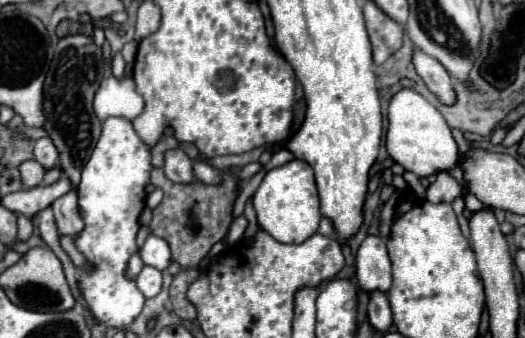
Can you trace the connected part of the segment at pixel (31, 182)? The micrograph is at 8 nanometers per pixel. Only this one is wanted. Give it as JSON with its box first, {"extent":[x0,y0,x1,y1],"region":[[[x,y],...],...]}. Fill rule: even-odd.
{"extent":[19,160,45,188],"region":[[[28,160],[19,166],[21,180],[27,187],[33,188],[42,183],[45,170],[35,160]]]}

